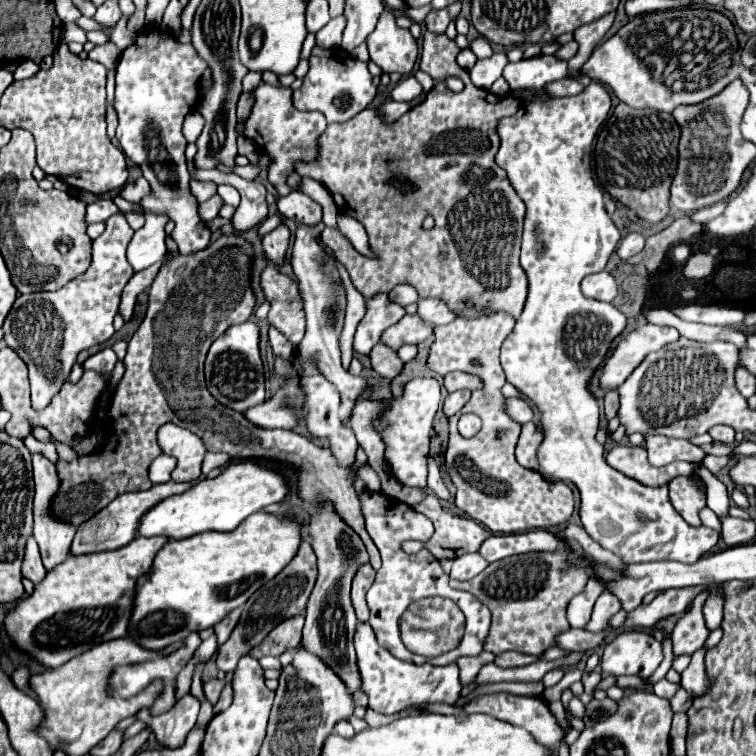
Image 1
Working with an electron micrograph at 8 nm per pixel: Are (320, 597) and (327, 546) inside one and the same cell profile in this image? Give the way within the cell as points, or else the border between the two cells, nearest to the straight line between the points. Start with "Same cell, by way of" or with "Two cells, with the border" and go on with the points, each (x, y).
Same cell, by way of (333, 569)

